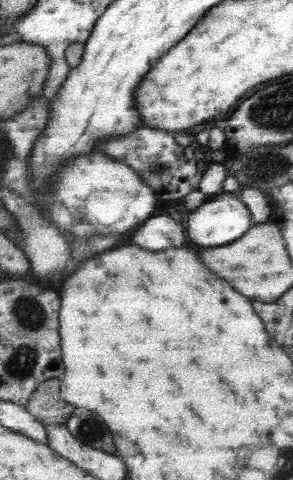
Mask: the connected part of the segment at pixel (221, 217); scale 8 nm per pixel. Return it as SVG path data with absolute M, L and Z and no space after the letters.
M219 192L197 206L188 214L184 215L184 226L187 231L188 239L201 248L213 248L215 246L228 245L229 243L239 240L248 232L252 226L252 215L249 214L248 208L236 194Z

